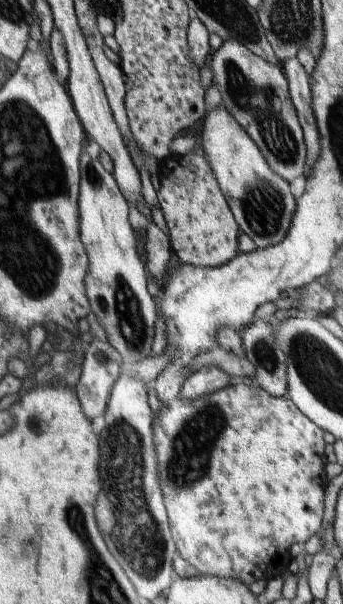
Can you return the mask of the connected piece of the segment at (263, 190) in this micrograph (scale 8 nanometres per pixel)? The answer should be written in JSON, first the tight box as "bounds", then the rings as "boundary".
{"bounds":[200,105,295,250],"boundary":[[[223,105],[208,109],[200,127],[202,145],[238,227],[249,235],[259,250],[277,246],[290,231],[291,217],[295,213],[289,182],[267,163],[258,144]]]}

